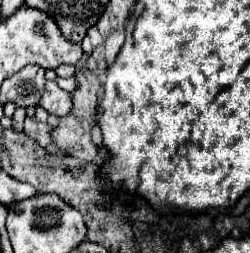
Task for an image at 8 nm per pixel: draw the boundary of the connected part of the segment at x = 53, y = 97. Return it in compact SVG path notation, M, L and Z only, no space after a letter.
M47 82L45 84L45 92L41 96L41 102L39 102L51 116L55 118L65 118L71 114L73 110L73 100L71 100L71 94L61 90L57 86L57 82Z

